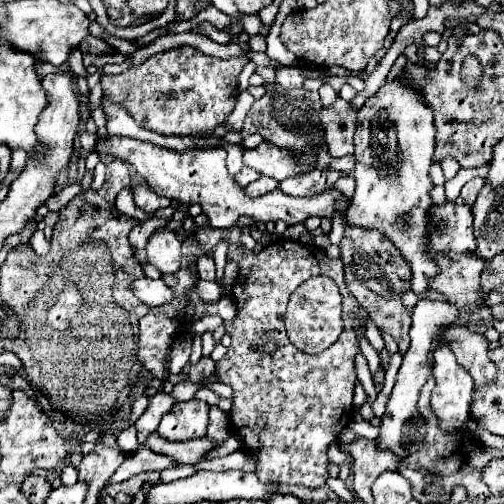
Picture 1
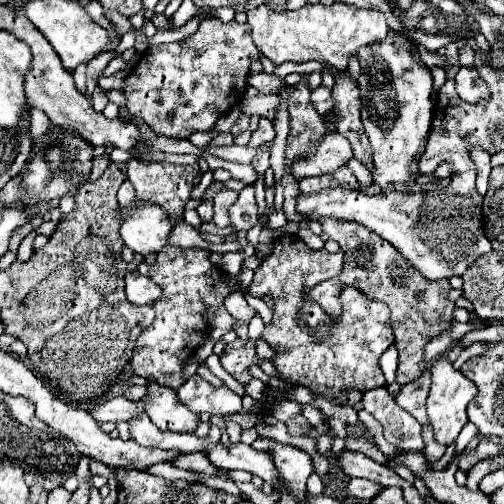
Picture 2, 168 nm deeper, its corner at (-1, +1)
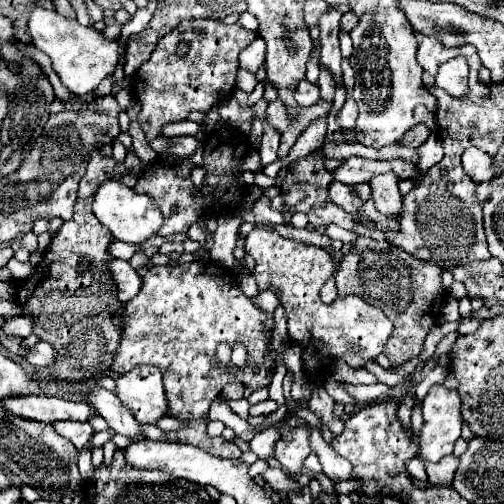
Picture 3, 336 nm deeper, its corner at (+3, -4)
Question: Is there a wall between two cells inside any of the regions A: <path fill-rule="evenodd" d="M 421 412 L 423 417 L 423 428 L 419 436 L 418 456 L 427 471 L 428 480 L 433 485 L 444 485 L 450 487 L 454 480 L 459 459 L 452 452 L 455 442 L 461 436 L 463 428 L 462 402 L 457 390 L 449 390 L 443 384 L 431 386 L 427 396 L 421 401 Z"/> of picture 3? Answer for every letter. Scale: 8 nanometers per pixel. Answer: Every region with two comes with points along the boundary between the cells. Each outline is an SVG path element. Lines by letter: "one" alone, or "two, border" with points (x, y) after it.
A: two, border (451, 454), (445, 455), (435, 462), (427, 462), (421, 458)

